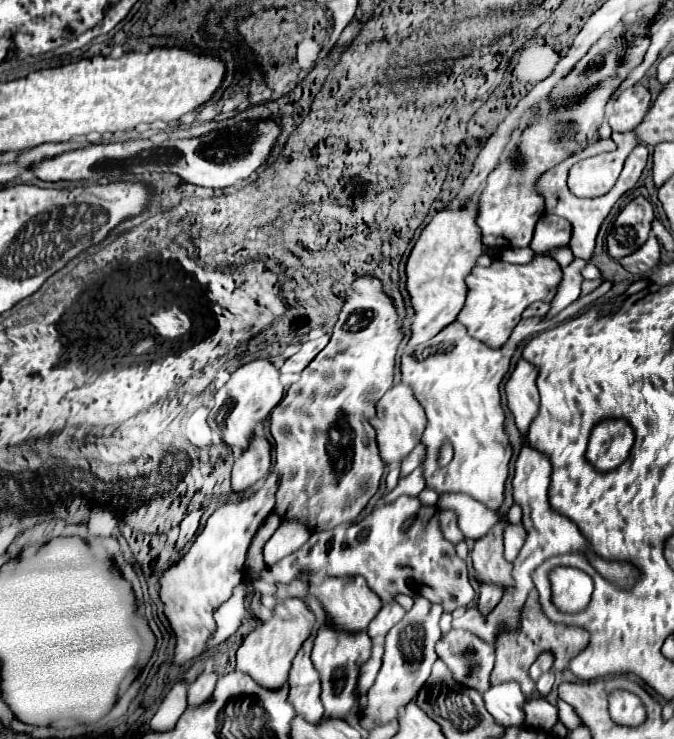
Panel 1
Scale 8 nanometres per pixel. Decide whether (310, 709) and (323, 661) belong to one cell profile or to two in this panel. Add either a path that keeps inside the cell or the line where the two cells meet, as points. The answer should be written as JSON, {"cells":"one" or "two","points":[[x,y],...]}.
{"cells":"two","points":[[313,638],[311,659],[312,664],[314,665],[314,668],[318,671],[320,677],[320,700],[322,706],[324,707],[325,715]]}

